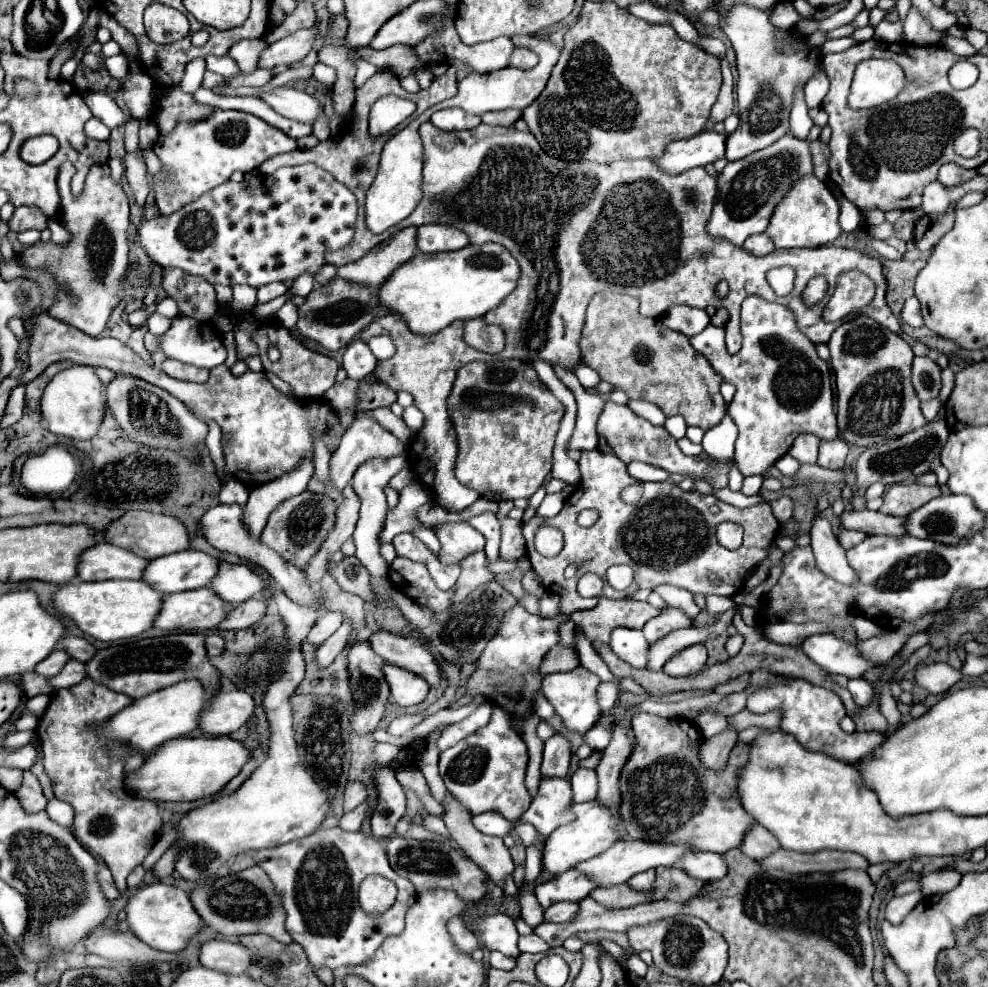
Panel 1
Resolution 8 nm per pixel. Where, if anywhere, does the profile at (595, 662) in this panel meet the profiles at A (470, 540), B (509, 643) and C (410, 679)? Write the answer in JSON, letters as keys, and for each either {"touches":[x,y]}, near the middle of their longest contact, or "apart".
{"A":"apart","B":"apart","C":"apart"}

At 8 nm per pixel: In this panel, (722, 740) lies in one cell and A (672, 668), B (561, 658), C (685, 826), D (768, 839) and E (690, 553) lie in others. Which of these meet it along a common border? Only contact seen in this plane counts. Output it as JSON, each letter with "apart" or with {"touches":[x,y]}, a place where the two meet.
{"A":"apart","B":"apart","C":{"touches":[707,765]},"D":"apart","E":"apart"}

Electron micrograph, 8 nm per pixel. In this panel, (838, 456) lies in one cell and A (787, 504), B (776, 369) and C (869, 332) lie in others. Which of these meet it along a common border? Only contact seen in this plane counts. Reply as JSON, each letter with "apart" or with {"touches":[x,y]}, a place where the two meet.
{"A":"apart","B":{"touches":[829,440]},"C":{"touches":[845,441]}}

